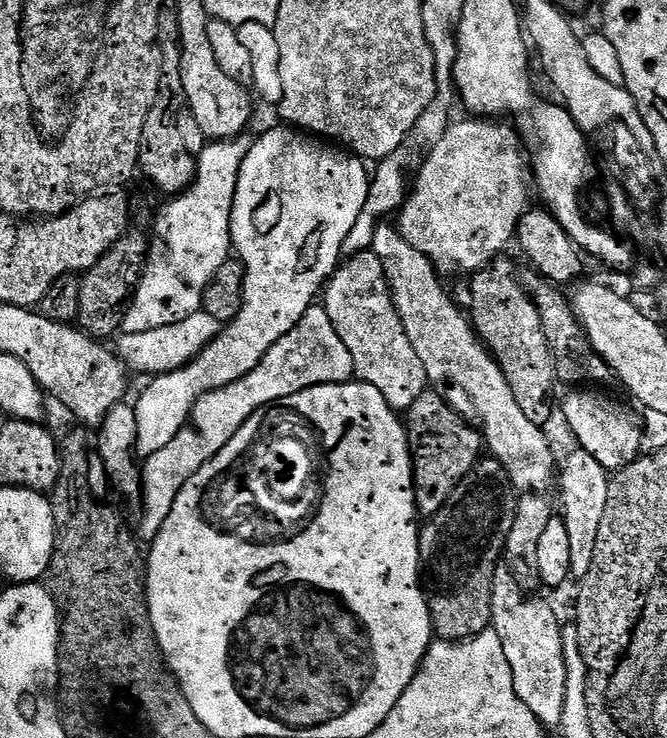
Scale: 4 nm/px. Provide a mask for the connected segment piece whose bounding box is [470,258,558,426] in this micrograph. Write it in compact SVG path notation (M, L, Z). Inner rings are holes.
M497 258L471 277L472 281L472 312L470 323L476 330L485 348L491 352L496 365L506 374L506 382L510 382L510 390L514 390L514 399L526 413L530 422L541 426L547 425L552 416L552 391L558 388L556 367L552 361L552 351L546 342L546 334L542 330L542 318L538 314L535 302L528 295L521 277L516 277L516 268L505 258Z

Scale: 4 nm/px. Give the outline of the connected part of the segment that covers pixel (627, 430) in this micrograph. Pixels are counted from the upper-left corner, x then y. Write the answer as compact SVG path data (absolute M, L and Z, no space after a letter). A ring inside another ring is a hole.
M572 390L564 400L564 420L586 454L594 454L609 473L615 474L640 459L644 447L644 425L639 411L631 412L624 404L603 396L600 390Z

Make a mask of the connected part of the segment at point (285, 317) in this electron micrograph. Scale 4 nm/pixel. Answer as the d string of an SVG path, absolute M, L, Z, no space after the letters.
M291 126L280 127L284 128L272 128L269 132L262 133L260 137L257 135L255 139L253 139L252 149L250 150L250 154L246 154L246 162L242 162L242 170L238 174L238 182L236 183L236 193L234 194L234 202L232 203L232 221L230 222L228 230L230 233L231 247L234 249L235 255L238 257L240 263L244 266L244 305L242 306L242 310L234 319L227 321L227 323L221 327L219 334L216 335L189 364L173 372L160 372L156 374L156 377L145 386L144 393L142 393L137 400L134 400L136 417L138 418L138 438L136 439L135 450L137 457L147 458L150 454L158 454L158 450L163 450L173 438L178 438L180 431L187 426L188 420L192 416L194 406L206 393L213 392L219 388L225 388L234 382L238 382L242 378L246 378L246 374L250 374L254 370L254 366L258 366L258 362L262 362L262 358L266 358L266 354L270 348L274 346L283 335L289 334L290 330L294 330L294 326L298 325L299 320L303 318L308 308L317 303L322 289L327 285L328 279L332 277L333 272L336 271L338 265L341 263L346 234L350 234L350 230L354 230L354 222L358 222L358 218L366 206L370 168L361 157L345 150L343 147L333 146L323 139L313 138L311 135L305 134L303 131Z

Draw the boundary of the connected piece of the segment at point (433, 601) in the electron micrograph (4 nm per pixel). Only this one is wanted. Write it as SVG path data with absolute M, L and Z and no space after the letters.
M481 458L476 461L470 474L462 478L454 494L450 494L448 504L442 506L438 514L427 517L426 523L421 527L422 580L426 585L432 630L439 639L459 642L471 640L472 637L489 631L492 622L492 587L497 567L505 555L505 544L514 524L516 505L514 489L502 462L491 458Z

